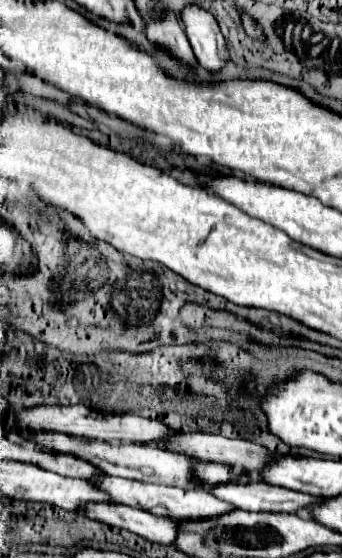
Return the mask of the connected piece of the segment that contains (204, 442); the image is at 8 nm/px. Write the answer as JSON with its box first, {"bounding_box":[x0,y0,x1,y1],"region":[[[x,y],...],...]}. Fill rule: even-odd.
{"bounding_box":[154,432,270,472],"region":[[[190,432],[176,434],[164,442],[154,442],[158,448],[176,450],[178,454],[188,454],[190,458],[200,458],[200,462],[230,462],[234,466],[248,468],[256,472],[270,452],[248,440],[232,440],[218,434]]]}

